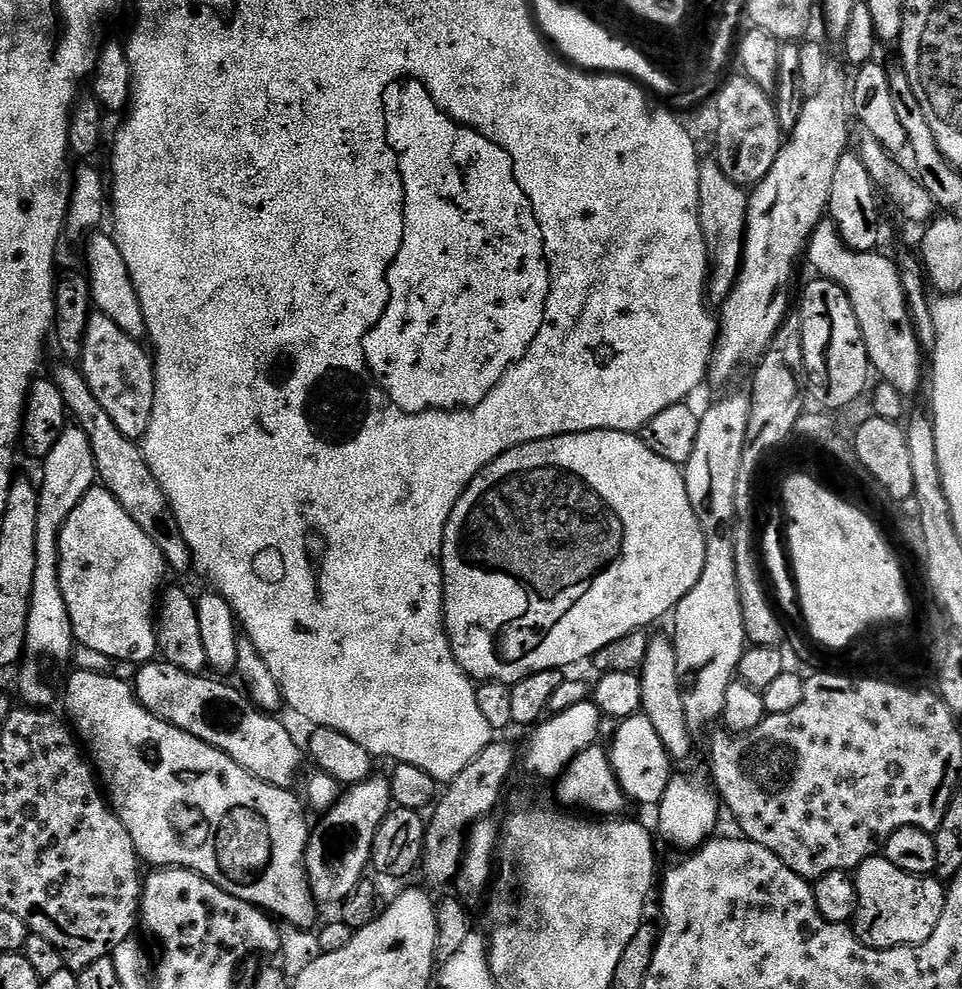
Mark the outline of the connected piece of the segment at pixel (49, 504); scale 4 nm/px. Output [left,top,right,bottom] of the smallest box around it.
[25,426,97,660]

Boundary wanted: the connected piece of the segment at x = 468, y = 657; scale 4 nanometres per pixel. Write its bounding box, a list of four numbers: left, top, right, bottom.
[440,430,706,686]

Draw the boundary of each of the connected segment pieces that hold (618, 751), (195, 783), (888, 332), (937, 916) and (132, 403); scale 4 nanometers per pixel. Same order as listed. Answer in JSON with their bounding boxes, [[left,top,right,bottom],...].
[[607,714,674,805],[64,670,318,929],[806,218,926,398],[854,854,946,948],[78,311,156,441]]

